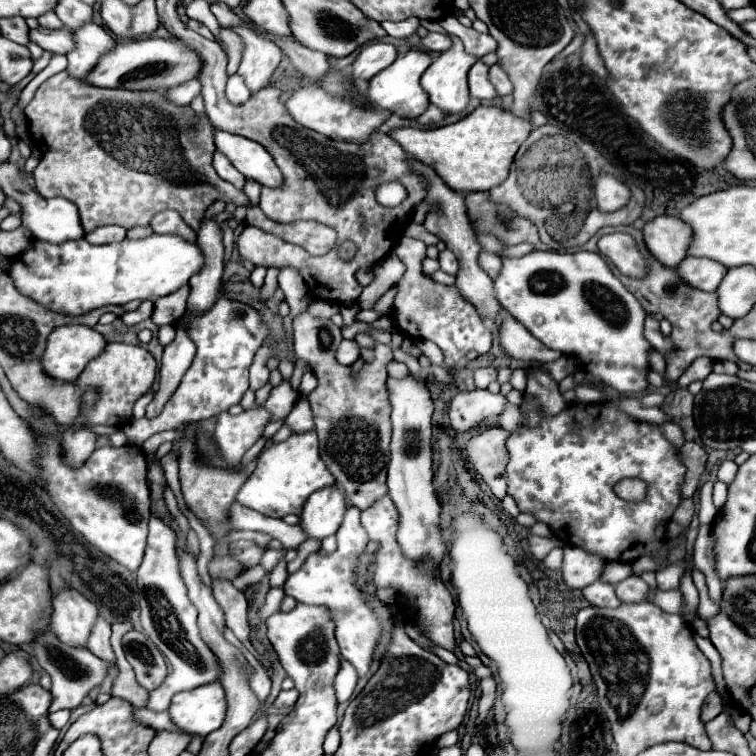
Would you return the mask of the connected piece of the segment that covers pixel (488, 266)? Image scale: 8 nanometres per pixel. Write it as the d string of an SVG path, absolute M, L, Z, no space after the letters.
M480 254L480 258L478 258L478 262L480 262L480 266L482 266L482 270L490 276L490 278L496 278L498 274L500 274L500 266L502 266L502 260L496 256L496 254Z

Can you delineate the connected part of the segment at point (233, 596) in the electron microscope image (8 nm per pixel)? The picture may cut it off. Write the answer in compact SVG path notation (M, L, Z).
M212 580L212 592L218 606L224 610L226 626L236 634L240 642L250 642L250 624L248 624L248 602L244 592L234 588L228 580Z

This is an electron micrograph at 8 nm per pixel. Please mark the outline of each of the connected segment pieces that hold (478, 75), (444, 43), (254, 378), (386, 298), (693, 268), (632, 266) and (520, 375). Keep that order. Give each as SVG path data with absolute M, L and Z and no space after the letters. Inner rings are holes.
M478 60L470 72L468 72L468 86L470 86L470 96L482 98L482 100L492 100L496 96L494 86L488 82L488 66Z
M430 32L426 38L422 38L422 44L426 50L436 50L436 52L444 52L446 48L452 46L452 38L448 34L438 34L438 32Z
M266 340L264 346L256 352L254 362L252 362L252 366L250 366L250 390L258 390L258 388L262 388L262 386L268 382L270 370L266 368L266 360L268 360L270 354L272 354L270 340Z
M396 284L392 286L378 302L374 305L373 310L378 312L380 315L385 315L389 312L392 307L393 299L396 294Z
M686 256L676 270L682 274L682 280L688 286L694 286L704 292L714 292L720 284L720 280L726 274L726 268L718 262L710 262L710 258L692 258Z
M628 234L622 237L603 236L598 241L599 253L614 264L622 274L640 278L646 272L646 260L636 247L635 240Z
M518 368L518 370L514 370L510 384L512 384L512 386L518 390L518 392L524 392L524 390L526 390L526 380L528 380L528 374L526 374L526 370Z

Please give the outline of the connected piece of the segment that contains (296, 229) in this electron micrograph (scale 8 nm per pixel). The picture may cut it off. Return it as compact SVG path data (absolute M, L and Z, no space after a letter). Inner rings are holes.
M254 206L254 226L264 232L276 234L282 240L294 242L306 248L310 254L326 254L335 246L336 232L324 224L316 222L292 222L292 224L276 224L266 214L262 214L260 206Z

